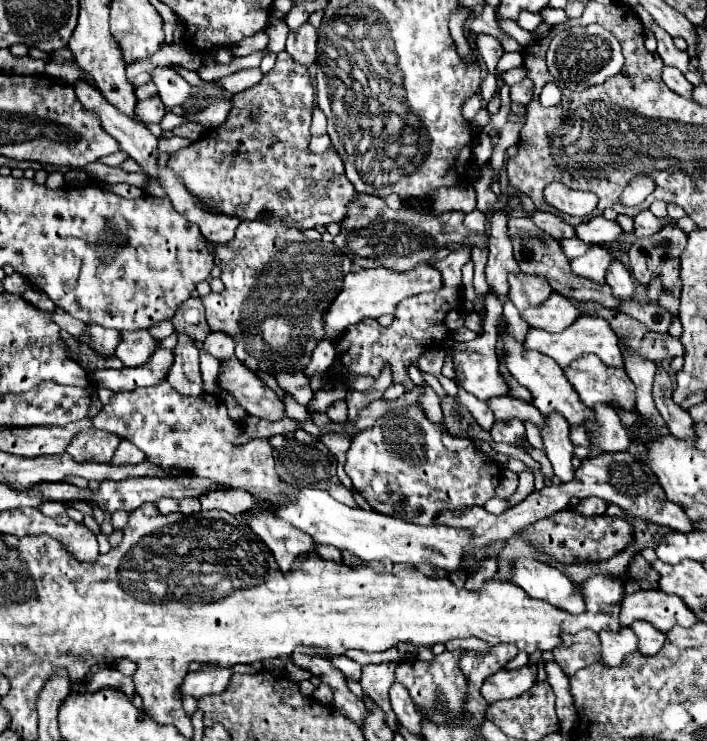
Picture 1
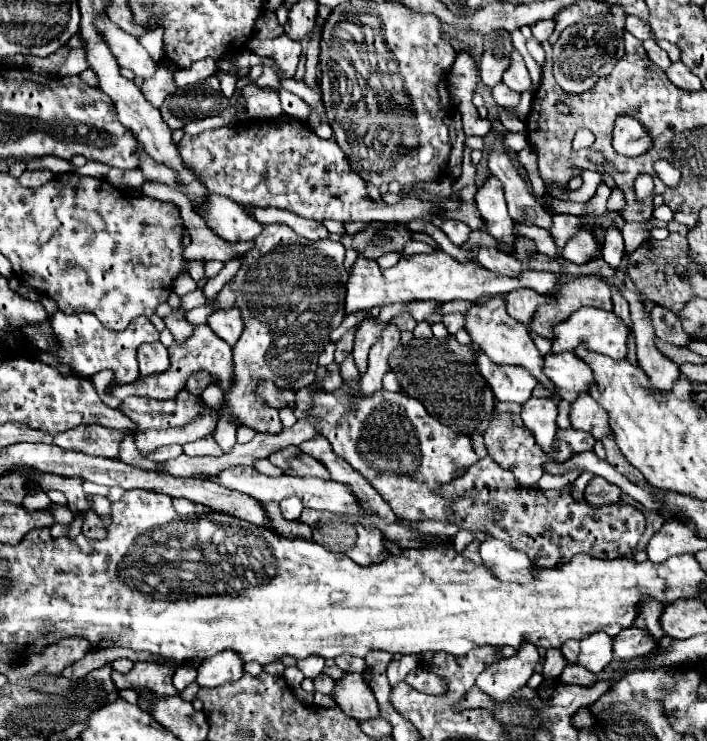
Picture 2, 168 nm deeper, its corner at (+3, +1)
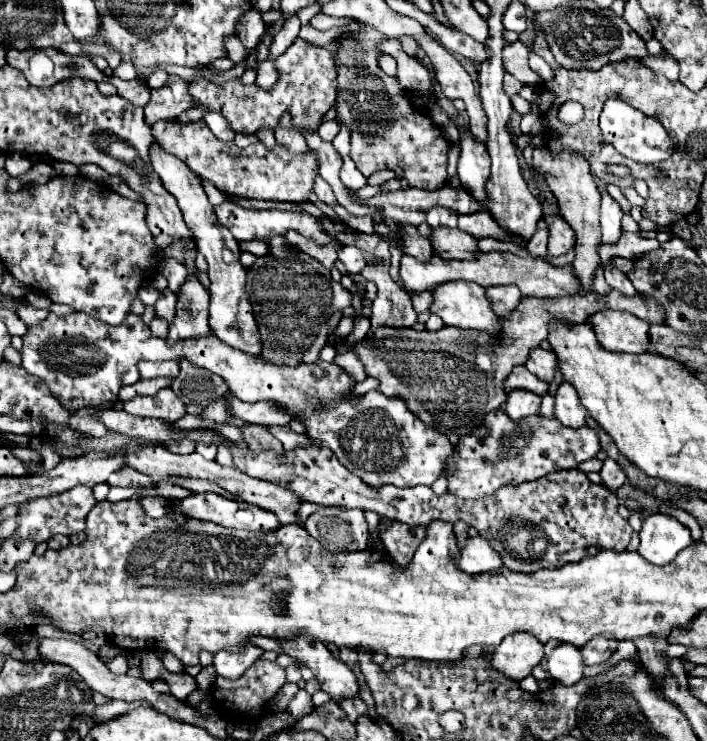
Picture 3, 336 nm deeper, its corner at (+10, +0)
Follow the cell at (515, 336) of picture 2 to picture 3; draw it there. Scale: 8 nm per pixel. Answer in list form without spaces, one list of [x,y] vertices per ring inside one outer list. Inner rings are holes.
[[[452,280],[432,290],[432,314],[438,314],[446,326],[466,326],[496,336],[500,318],[492,312],[484,288],[474,282]]]

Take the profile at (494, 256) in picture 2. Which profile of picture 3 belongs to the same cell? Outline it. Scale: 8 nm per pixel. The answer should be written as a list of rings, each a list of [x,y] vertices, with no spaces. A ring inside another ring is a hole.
[[[446,226],[432,228],[430,236],[434,254],[442,258],[470,258],[474,256],[474,252],[478,252],[476,242],[478,242],[476,238],[468,236],[460,228],[446,228]]]

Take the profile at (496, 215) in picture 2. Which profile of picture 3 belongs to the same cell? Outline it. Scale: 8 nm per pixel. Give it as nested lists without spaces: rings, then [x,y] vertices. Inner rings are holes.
[[[468,130],[460,134],[458,146],[460,146],[460,160],[458,160],[460,182],[464,188],[472,192],[472,196],[478,202],[486,204],[484,184],[490,172],[490,156],[486,152],[486,146],[480,144]]]

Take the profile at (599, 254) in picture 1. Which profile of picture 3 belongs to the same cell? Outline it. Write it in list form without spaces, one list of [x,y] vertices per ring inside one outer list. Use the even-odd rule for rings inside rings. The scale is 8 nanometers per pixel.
[[[544,214],[542,216],[548,224],[548,254],[562,256],[576,244],[574,230],[568,226],[568,222],[560,214]]]

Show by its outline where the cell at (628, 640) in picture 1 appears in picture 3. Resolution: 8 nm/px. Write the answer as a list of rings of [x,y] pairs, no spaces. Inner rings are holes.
[[[560,644],[558,648],[554,648],[548,658],[546,658],[546,674],[550,678],[554,678],[556,682],[564,684],[564,686],[572,686],[582,678],[582,670],[584,670],[584,662],[580,660],[580,650],[572,644]]]

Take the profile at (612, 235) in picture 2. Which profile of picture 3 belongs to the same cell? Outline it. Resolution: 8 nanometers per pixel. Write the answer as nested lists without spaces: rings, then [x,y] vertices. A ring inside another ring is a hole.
[[[600,192],[602,200],[600,200],[600,228],[602,228],[602,242],[604,244],[614,244],[618,242],[622,228],[620,228],[620,220],[622,220],[622,210],[620,204],[606,192]]]

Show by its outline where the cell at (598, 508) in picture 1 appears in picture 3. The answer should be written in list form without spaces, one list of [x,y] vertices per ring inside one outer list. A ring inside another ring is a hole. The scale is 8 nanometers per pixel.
[[[612,458],[604,460],[604,468],[600,470],[600,476],[604,480],[604,486],[608,486],[612,492],[616,492],[626,482],[624,470]]]

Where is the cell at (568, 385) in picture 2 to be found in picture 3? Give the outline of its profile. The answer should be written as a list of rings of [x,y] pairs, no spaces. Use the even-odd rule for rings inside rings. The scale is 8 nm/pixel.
[[[534,348],[530,354],[528,354],[528,360],[526,360],[526,368],[536,374],[538,378],[546,380],[546,382],[552,382],[554,378],[554,370],[556,370],[556,354],[550,352],[550,350],[544,350],[544,348]]]

